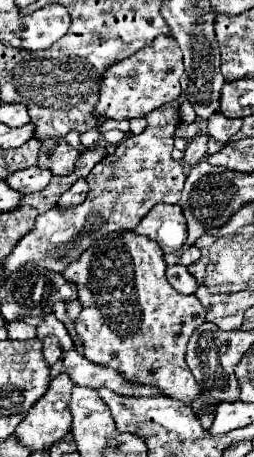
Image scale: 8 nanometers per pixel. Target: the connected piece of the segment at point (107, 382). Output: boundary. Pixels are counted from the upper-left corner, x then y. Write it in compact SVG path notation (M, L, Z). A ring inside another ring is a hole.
M69 350L67 354L61 354L61 358L51 366L51 378L67 372L77 386L89 386L89 388L109 388L121 396L153 396L161 394L157 388L151 386L139 386L129 384L123 380L123 376L107 366L99 366L89 362L85 356L81 356L77 350Z

